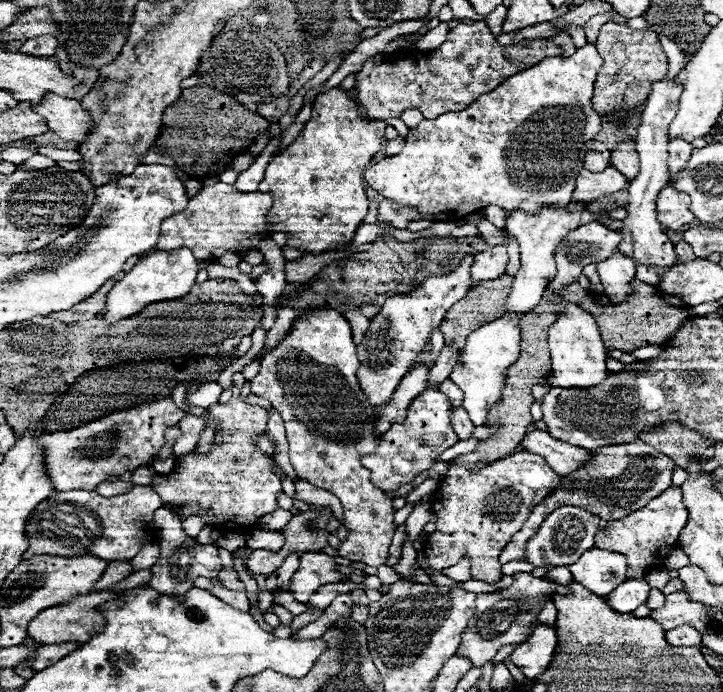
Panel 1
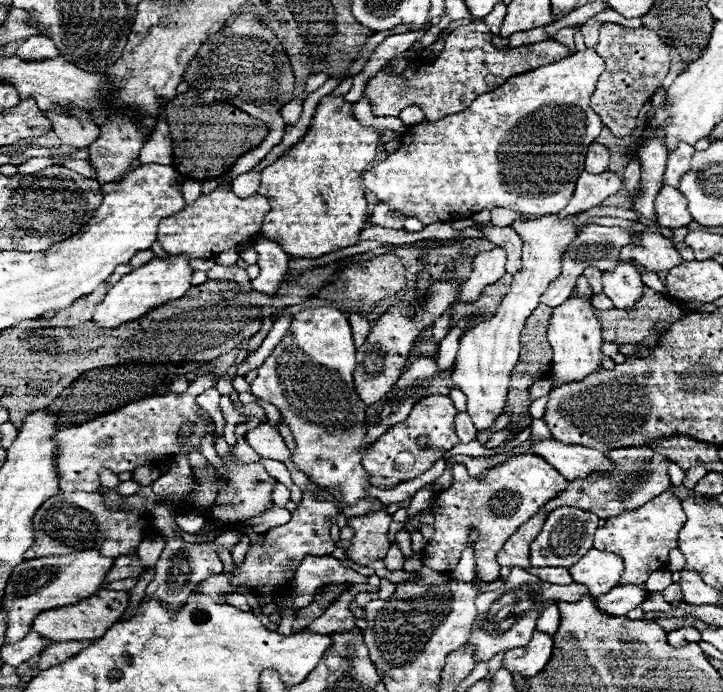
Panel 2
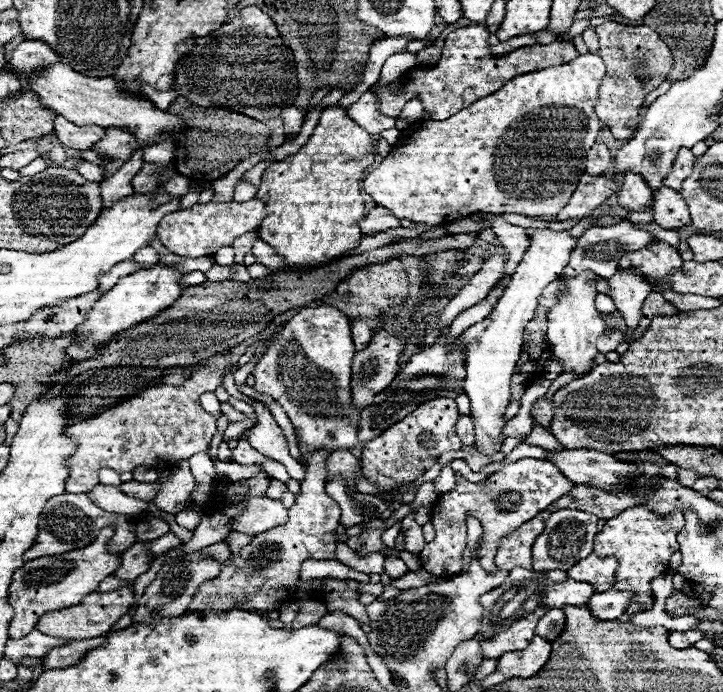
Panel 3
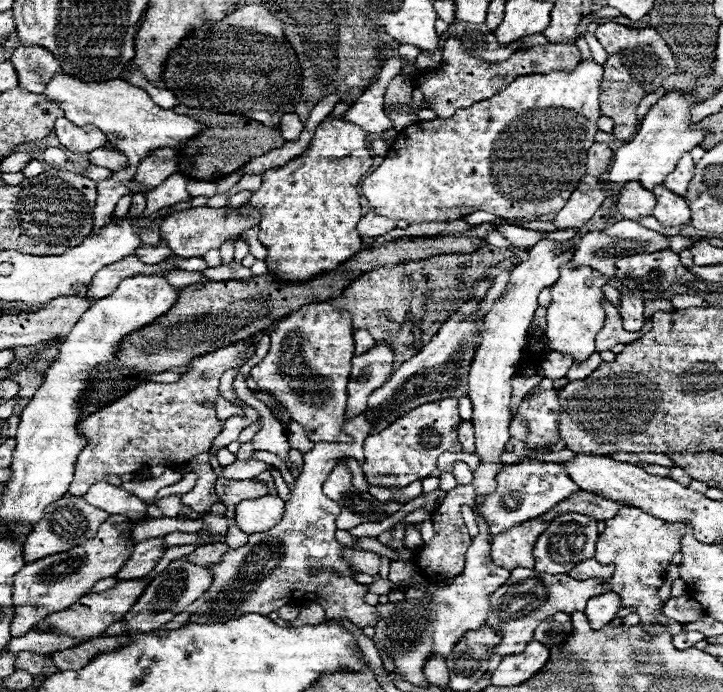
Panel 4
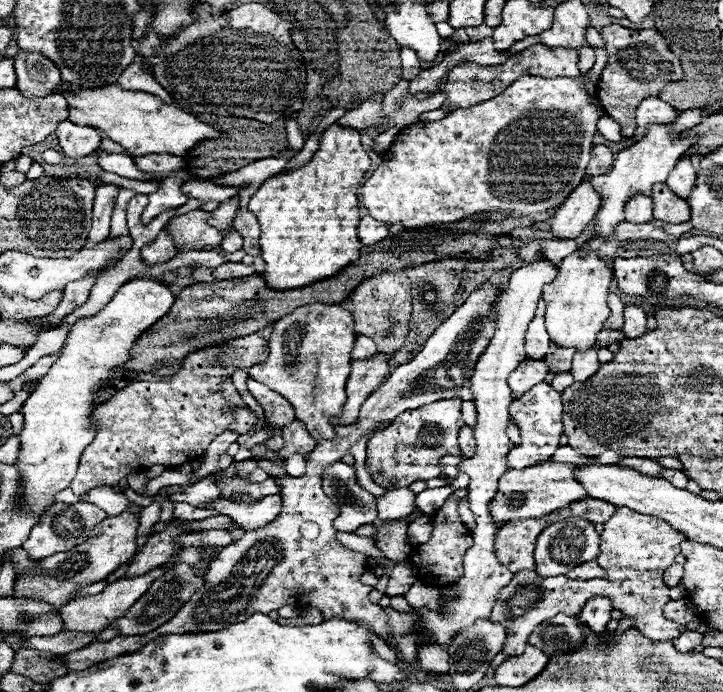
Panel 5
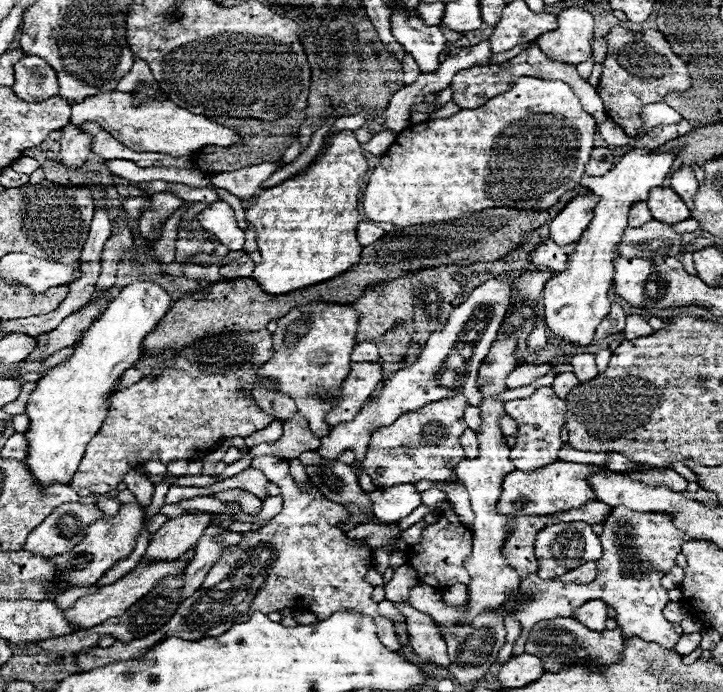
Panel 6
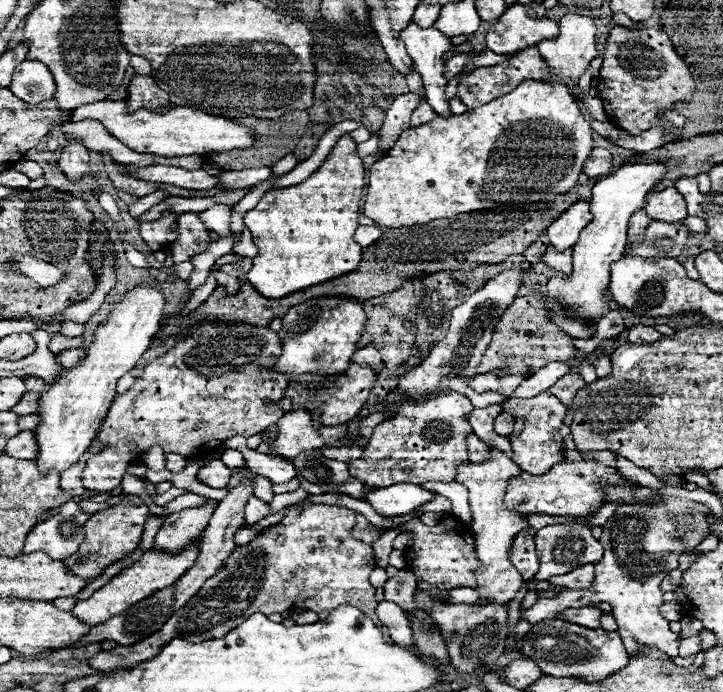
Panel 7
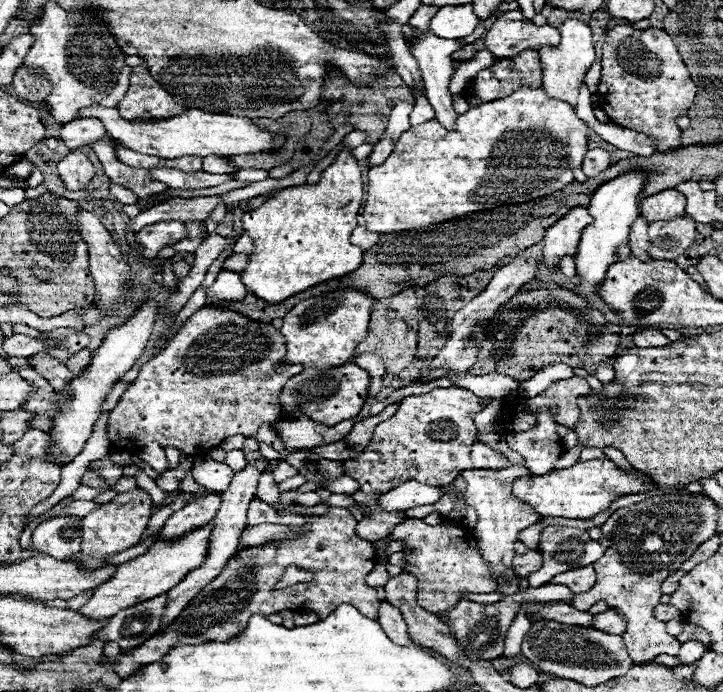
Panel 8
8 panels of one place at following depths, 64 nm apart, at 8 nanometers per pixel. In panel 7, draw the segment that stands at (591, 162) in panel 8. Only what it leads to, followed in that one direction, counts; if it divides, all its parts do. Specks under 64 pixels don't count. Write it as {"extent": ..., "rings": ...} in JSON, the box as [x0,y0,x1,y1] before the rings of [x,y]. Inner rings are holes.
{"extent":[582,148,612,178],"rings":[[[594,148],[582,168],[584,174],[588,174],[590,178],[596,178],[596,176],[604,176],[608,170],[612,168],[612,156],[606,148]]]}

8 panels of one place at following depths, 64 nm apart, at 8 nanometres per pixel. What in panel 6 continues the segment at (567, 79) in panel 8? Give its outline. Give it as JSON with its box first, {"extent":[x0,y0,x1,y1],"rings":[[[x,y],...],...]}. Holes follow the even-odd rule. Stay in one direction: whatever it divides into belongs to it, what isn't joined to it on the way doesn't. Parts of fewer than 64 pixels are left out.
{"extent":[536,8,594,64],"rings":[[[566,8],[558,14],[558,30],[542,34],[536,44],[550,60],[580,64],[592,56],[594,18],[582,8]]]}

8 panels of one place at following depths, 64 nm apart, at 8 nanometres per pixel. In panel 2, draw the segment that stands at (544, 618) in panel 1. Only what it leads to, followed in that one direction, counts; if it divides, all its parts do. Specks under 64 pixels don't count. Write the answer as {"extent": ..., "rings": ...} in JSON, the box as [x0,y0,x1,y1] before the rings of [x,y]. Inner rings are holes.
{"extent":[538,606,560,636],"rings":[[[548,606],[546,612],[542,612],[542,616],[538,618],[538,630],[554,636],[558,626],[560,626],[560,612],[556,606]]]}

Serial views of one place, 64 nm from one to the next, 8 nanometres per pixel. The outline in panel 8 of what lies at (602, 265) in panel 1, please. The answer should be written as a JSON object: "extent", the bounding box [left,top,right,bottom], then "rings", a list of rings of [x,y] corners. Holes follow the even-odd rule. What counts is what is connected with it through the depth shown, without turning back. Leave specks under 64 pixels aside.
{"extent":[632,328,670,348],"rings":[[[644,328],[638,334],[634,334],[632,342],[638,348],[660,348],[660,346],[670,344],[670,340],[660,330],[652,330],[652,328]]]}

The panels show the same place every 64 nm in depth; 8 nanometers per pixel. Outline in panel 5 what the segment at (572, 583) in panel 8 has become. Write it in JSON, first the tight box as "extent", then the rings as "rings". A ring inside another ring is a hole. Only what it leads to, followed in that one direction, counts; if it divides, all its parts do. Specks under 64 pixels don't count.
{"extent":[566,560,606,580],"rings":[[[592,560],[592,562],[580,564],[578,568],[572,568],[566,576],[570,580],[590,580],[590,578],[602,578],[602,576],[606,576],[606,572]]]}

